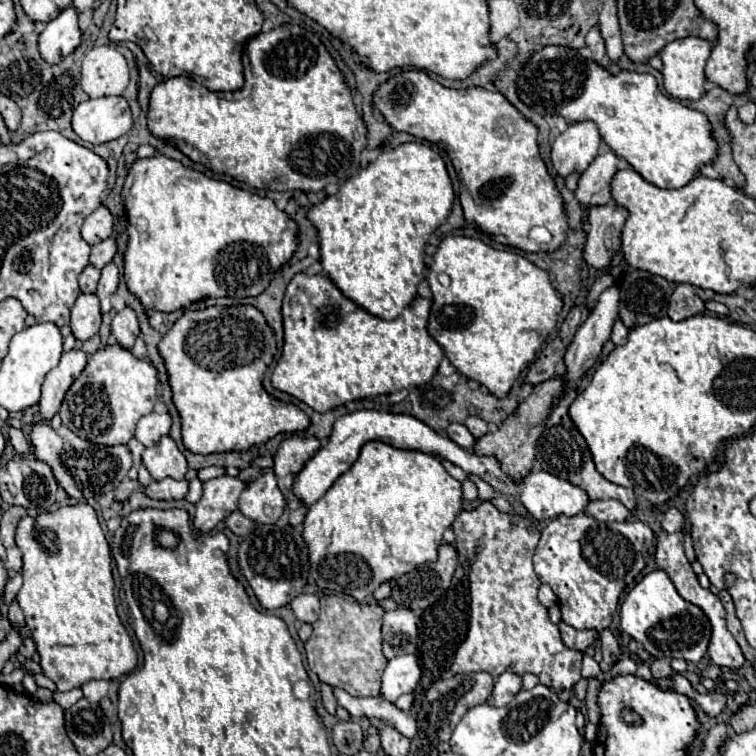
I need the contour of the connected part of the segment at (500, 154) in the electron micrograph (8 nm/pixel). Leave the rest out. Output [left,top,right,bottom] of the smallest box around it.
[374,69,566,251]

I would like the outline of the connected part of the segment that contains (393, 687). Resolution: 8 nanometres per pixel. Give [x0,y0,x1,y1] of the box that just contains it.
[382,655,420,703]

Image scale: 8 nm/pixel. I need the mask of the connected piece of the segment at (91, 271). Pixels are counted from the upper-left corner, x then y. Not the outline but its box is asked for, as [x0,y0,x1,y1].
[80,265,100,293]

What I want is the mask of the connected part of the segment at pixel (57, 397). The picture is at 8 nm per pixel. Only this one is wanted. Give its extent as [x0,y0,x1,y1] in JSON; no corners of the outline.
[40,349,88,421]

